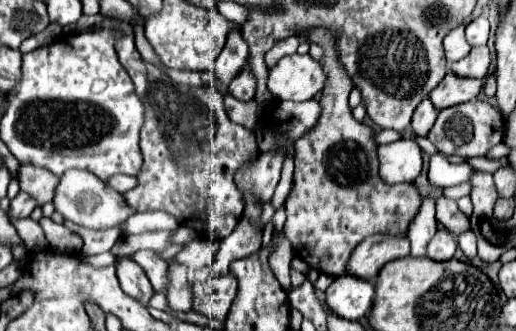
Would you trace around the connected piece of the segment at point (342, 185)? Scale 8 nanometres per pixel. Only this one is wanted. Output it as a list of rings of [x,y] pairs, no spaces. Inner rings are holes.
[[[303,29],[301,35],[319,47],[323,47],[323,71],[325,71],[325,87],[321,95],[321,115],[313,129],[309,129],[301,139],[295,141],[295,187],[287,197],[287,221],[285,221],[285,237],[291,241],[295,255],[299,255],[309,267],[319,273],[327,273],[331,277],[339,277],[345,271],[345,261],[349,261],[353,249],[369,235],[377,231],[406,234],[413,217],[419,213],[421,195],[413,183],[409,185],[385,185],[377,173],[377,143],[373,141],[373,129],[365,123],[359,123],[351,115],[349,93],[353,89],[353,81],[345,71],[343,63],[337,55],[337,39],[329,29]]]

